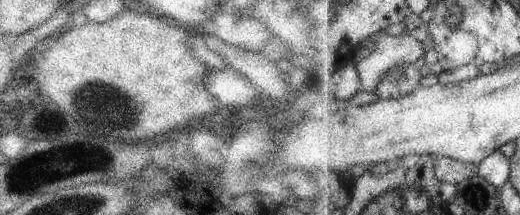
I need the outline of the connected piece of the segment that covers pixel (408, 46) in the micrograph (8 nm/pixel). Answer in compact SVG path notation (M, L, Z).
M381 32L380 35L375 51L358 65L364 91L376 92L390 71L416 63L426 55L422 41L412 34L392 37Z

